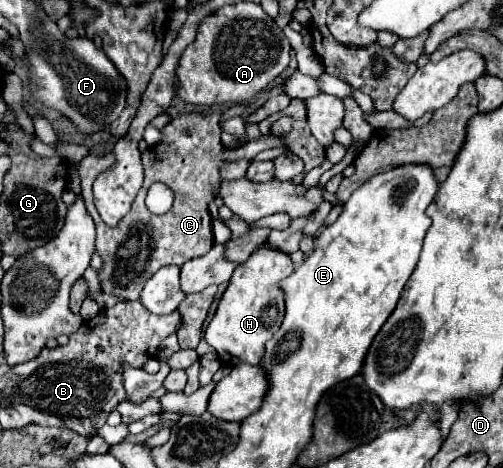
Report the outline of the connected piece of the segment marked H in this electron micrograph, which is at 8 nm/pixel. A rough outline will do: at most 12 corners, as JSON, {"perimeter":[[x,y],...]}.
{"perimeter":[[269,243],[237,265],[205,341],[257,365],[281,327],[293,271]]}

